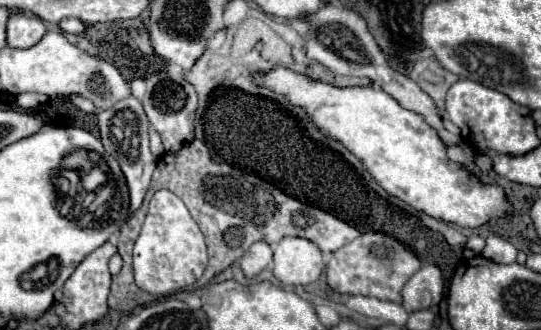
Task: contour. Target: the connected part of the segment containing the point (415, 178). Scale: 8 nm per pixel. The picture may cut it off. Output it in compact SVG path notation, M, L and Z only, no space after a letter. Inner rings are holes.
M275 67L271 73L259 75L257 83L283 93L293 105L301 105L321 131L341 141L363 161L367 171L389 195L403 199L413 209L471 229L513 213L513 205L507 201L507 195L499 185L481 183L461 163L451 161L437 131L419 113L403 109L381 87L341 89L311 81L285 67Z

